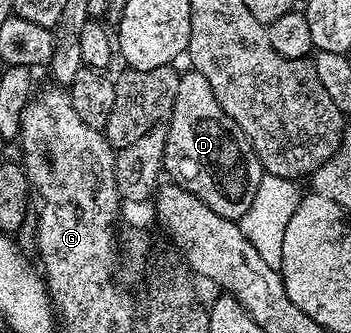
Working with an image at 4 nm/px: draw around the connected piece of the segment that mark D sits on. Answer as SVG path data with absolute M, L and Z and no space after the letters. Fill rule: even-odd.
M193 71L183 72L180 87L176 87L176 103L166 125L166 146L162 168L175 182L196 195L216 215L229 221L241 222L244 211L252 207L256 187L260 187L262 164L252 151L252 143L232 123L232 119L216 103L212 86L204 75Z

